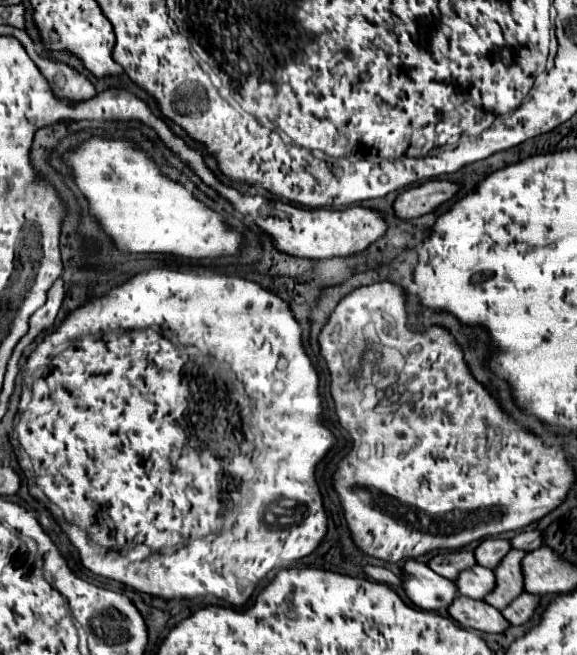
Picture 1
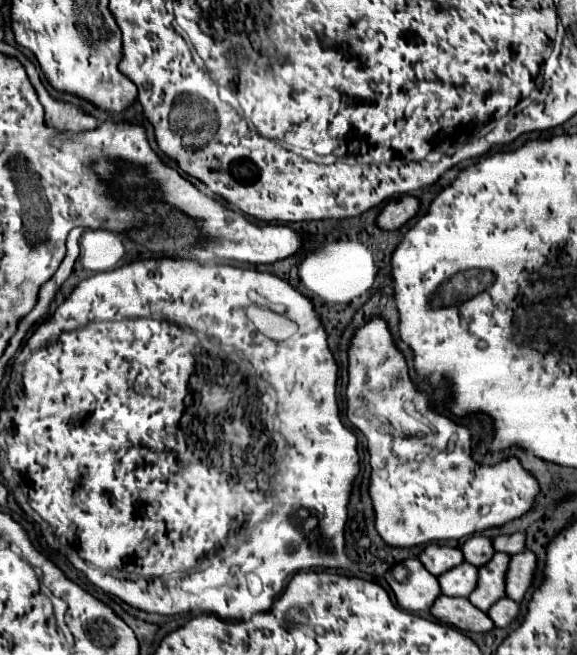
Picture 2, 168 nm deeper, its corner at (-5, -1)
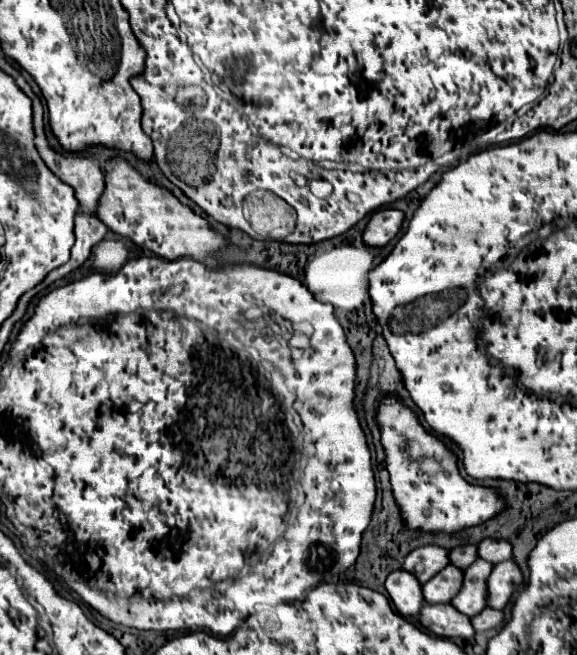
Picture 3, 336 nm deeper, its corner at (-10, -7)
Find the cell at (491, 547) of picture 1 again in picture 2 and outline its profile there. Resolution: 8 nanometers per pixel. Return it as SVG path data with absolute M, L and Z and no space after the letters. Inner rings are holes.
M485 536L469 538L461 550L465 554L465 562L473 566L485 566L495 554L495 548L491 546L491 538L485 538Z

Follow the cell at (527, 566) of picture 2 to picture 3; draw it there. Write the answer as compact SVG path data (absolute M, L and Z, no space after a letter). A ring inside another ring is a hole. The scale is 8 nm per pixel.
M512 560L496 564L488 576L488 606L494 610L502 610L512 598L512 592L520 588L522 588L520 568Z

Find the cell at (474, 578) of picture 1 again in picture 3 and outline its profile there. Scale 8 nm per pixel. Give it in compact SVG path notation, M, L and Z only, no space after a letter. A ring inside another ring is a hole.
M448 564L448 568L444 568L444 572L438 572L432 580L422 584L424 602L428 602L428 604L450 602L452 596L456 596L456 592L460 590L460 584L462 584L462 570Z

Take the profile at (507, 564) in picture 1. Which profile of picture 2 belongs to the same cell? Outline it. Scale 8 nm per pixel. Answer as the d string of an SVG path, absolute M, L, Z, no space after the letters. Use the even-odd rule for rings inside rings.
M497 552L487 566L479 568L479 584L475 592L469 596L471 604L479 610L487 612L497 600L505 596L505 576L507 576L507 562L509 554Z

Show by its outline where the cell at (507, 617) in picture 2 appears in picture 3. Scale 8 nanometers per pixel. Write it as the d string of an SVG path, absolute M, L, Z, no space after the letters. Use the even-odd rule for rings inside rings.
M484 608L480 614L472 616L472 626L476 632L482 632L482 630L490 630L490 628L496 628L500 622L502 622L502 612L500 610L492 610L492 608Z

